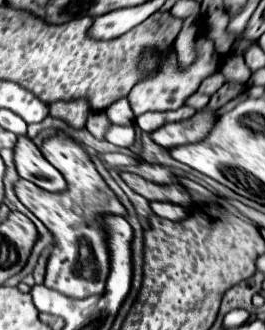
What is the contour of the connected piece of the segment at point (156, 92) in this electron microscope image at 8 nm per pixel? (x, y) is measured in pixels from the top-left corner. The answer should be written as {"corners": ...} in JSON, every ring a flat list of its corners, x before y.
{"corners":[[201,24,201,32,199,32,199,38,197,38,197,44,199,44,197,62,195,62,191,68,179,70,177,64,175,64,175,52,171,50,171,54,169,54,169,58,163,62,161,70,159,70,155,76,151,76,151,78,143,78,143,80,129,92,127,100,129,100,131,110,133,110,135,116,141,116,141,114,151,112,151,110,153,110,153,112,155,112,155,110,157,110,157,112,163,112,163,110,175,110,175,108,183,106,183,102,199,88,201,80,207,78,207,76,211,76,211,74,215,74,215,72,219,70,221,56,215,52,213,42,207,40,203,28,205,28,205,26]]}

